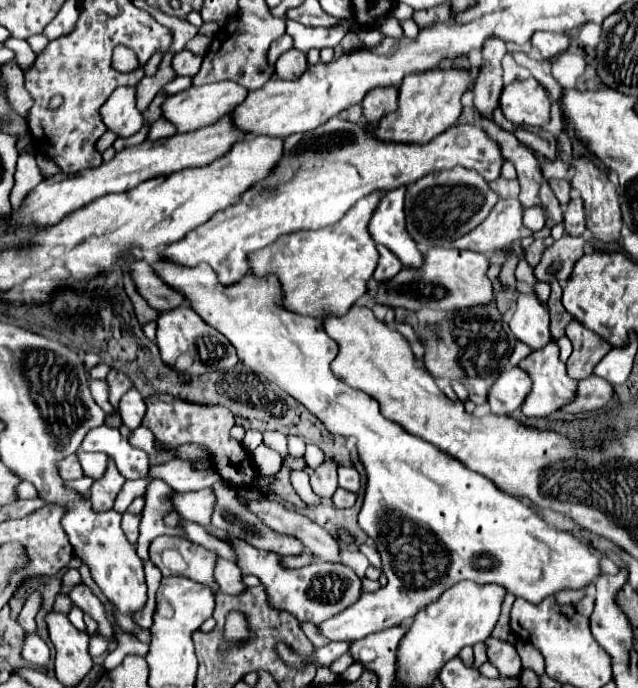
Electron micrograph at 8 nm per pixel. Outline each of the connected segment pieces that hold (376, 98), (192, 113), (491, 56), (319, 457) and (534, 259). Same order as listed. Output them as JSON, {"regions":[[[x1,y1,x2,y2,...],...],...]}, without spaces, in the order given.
{"regions":[[[397,87,369,91,365,95,365,101,361,103,365,123,377,125,377,121,381,121,381,117,385,117,387,113,393,113,393,109,397,109,397,95,399,95]],[[219,81,219,83,209,83,201,87,189,87,177,95,171,95,165,99,161,105,163,117,177,127,177,133,187,133,201,129,217,119,221,119,225,113,233,111,243,99,247,97,247,89,241,85,235,85,231,81]],[[495,37,485,41,483,45,483,65,473,85,473,105,475,111,487,119,491,119,493,111,499,107,499,95,503,89,501,59,505,51,505,43]],[[307,445,307,453,305,453,305,463,307,463,307,467,313,471,313,469,317,469,317,465,321,465,323,463,323,451,319,449,319,447,315,447,315,445]],[[543,239,533,241,533,243,527,247,527,263,529,263,531,267,535,267,535,265,541,261,543,251,545,251,545,241,543,241]]]}

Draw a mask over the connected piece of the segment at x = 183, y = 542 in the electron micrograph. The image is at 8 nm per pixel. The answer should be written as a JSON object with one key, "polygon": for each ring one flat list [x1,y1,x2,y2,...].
{"polygon":[[163,535,151,541,149,555,163,575,183,575,197,583,205,583,215,595,219,593,219,583,213,575,217,551,207,551,183,537]]}

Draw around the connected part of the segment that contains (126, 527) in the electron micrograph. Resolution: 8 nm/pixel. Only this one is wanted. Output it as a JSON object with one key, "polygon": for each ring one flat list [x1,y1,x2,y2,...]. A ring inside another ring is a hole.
{"polygon":[[123,513,123,521,121,521,121,529,125,533,125,537,129,539,129,543,137,543,139,537,139,521,141,515,133,515,133,513]]}

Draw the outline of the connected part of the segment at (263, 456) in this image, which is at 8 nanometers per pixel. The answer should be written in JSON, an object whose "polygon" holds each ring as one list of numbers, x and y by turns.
{"polygon":[[259,445,253,455,251,455,251,461,253,461,253,467,257,473,261,475,275,475,277,471,281,471,281,465,283,465,283,459,277,451,265,447,265,445]]}

